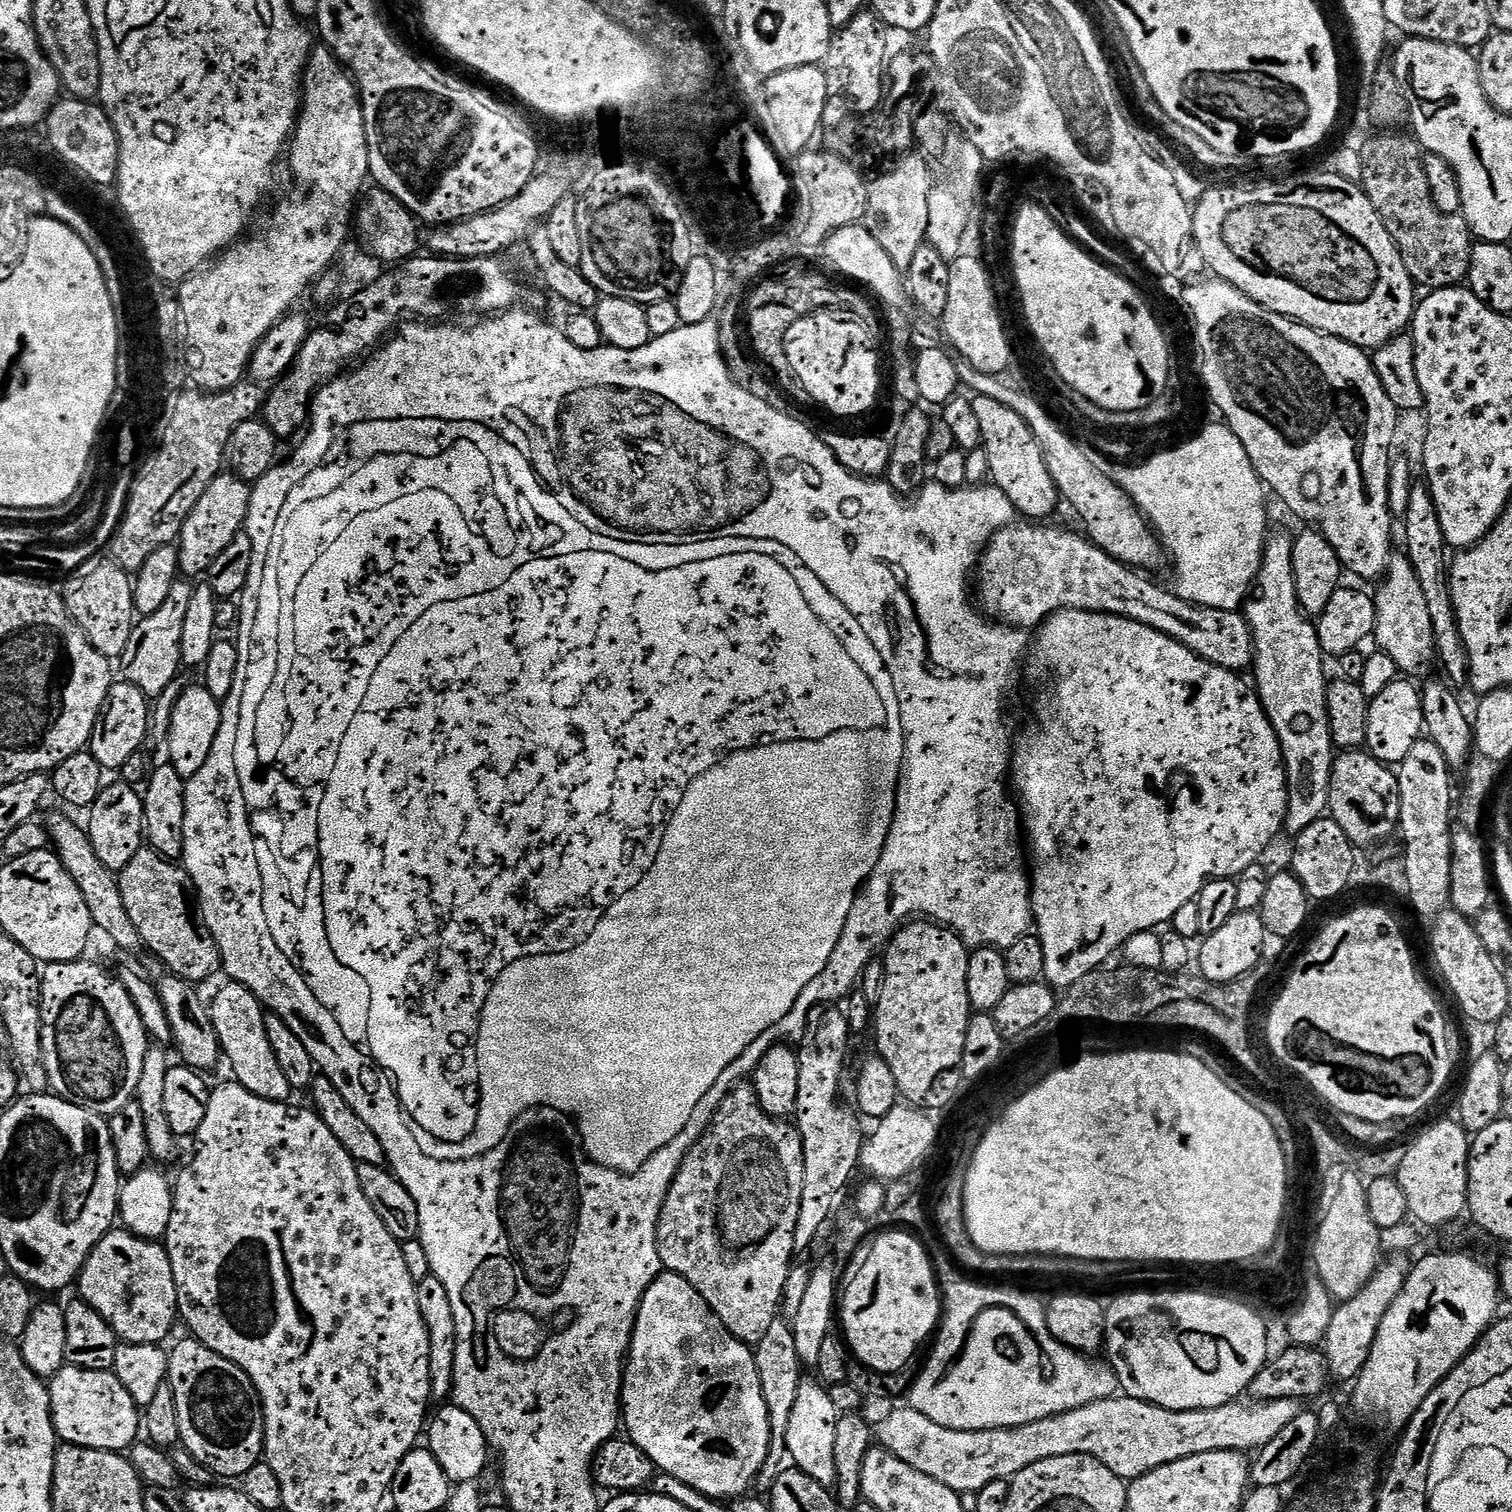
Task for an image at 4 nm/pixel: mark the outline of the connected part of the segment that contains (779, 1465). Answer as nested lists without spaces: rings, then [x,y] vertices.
[[[780,1318],[773,1322],[770,1330],[766,1330],[766,1334],[762,1334],[762,1338],[754,1346],[754,1355],[758,1366],[758,1378],[762,1382],[762,1394],[766,1398],[766,1406],[772,1422],[772,1445],[762,1470],[756,1476],[754,1488],[757,1493],[768,1494],[771,1493],[774,1482],[790,1464],[786,1432],[790,1426],[790,1414],[794,1411],[794,1398],[798,1398],[802,1365],[798,1358],[798,1346],[794,1346],[791,1327]]]

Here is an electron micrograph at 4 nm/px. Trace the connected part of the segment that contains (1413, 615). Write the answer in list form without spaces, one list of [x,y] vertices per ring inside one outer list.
[[[1396,554],[1388,562],[1388,571],[1379,581],[1380,589],[1374,592],[1376,602],[1375,647],[1394,658],[1394,666],[1401,673],[1420,672],[1428,663],[1436,660],[1434,626],[1430,626],[1430,606],[1426,606],[1426,594],[1422,594],[1422,582],[1414,574],[1407,555]]]

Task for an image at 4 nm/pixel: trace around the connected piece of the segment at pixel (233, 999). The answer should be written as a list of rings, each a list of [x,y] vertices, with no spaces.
[[[224,982],[217,990],[216,997],[210,1000],[210,1011],[220,1051],[226,1064],[228,1060],[236,1075],[233,1076],[235,1083],[246,1086],[246,1090],[250,1090],[250,1094],[258,1094],[258,1098],[287,1101],[294,1089],[290,1082],[286,1082],[286,1074],[282,1074],[278,1058],[274,1058],[274,1050],[270,1047],[270,1038],[266,1034],[266,1009],[259,998],[245,984]]]

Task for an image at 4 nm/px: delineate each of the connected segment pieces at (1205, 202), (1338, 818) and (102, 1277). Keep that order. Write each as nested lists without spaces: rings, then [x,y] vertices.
[[[1336,171],[1312,172],[1309,176],[1296,176],[1293,180],[1282,181],[1281,184],[1260,184],[1257,188],[1209,187],[1201,200],[1194,204],[1192,220],[1195,251],[1204,259],[1207,271],[1217,280],[1230,282],[1230,286],[1242,290],[1246,298],[1258,302],[1258,306],[1274,314],[1282,314],[1286,318],[1298,321],[1299,324],[1305,324],[1316,332],[1324,333],[1325,336],[1337,336],[1339,340],[1345,340],[1355,348],[1365,350],[1382,347],[1388,340],[1401,335],[1412,323],[1412,313],[1416,310],[1418,295],[1416,296],[1417,289],[1412,283],[1406,266],[1402,266],[1402,254],[1398,254],[1398,246],[1394,246],[1394,238],[1390,238],[1386,226],[1382,226],[1382,218],[1378,218],[1378,210],[1374,210],[1363,187],[1359,183],[1340,177]]]
[[[1344,750],[1332,761],[1328,812],[1350,838],[1353,846],[1361,849],[1380,846],[1397,831],[1400,822],[1400,795],[1396,772],[1381,760],[1374,759],[1364,750]]]
[[[113,1230],[108,1232],[103,1238],[102,1242],[98,1242],[98,1246],[94,1246],[94,1250],[90,1254],[90,1258],[84,1264],[84,1269],[81,1270],[78,1277],[78,1292],[79,1299],[85,1300],[90,1306],[94,1306],[94,1310],[98,1310],[98,1314],[102,1314],[102,1318],[106,1318],[106,1322],[110,1322],[112,1329],[116,1331],[116,1335],[120,1337],[121,1341],[129,1344],[159,1344],[165,1343],[172,1335],[172,1328],[178,1323],[178,1309],[176,1306],[176,1287],[174,1286],[174,1270],[170,1266],[170,1258],[168,1257],[168,1250],[163,1243],[154,1240],[144,1240],[140,1236],[134,1235],[127,1230]]]

